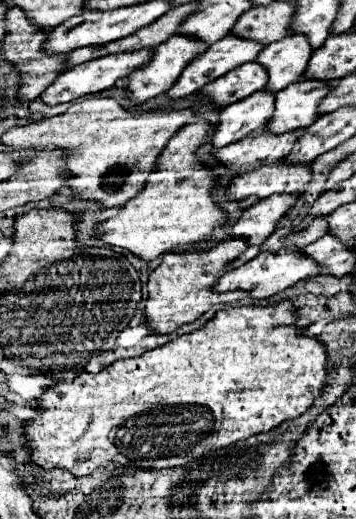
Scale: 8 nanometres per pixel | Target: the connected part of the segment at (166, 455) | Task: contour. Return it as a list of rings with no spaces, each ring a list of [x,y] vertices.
[[[281,300],[279,304],[271,304],[271,306],[245,306],[245,308],[233,308],[227,306],[223,310],[219,310],[215,314],[213,320],[209,320],[201,330],[183,334],[155,350],[149,350],[141,356],[135,358],[125,358],[125,360],[117,360],[111,366],[103,368],[97,374],[81,374],[75,380],[69,382],[57,382],[55,386],[51,386],[41,398],[39,398],[39,410],[41,416],[35,420],[29,420],[25,426],[25,436],[27,436],[27,446],[33,450],[31,460],[43,468],[65,468],[69,472],[73,472],[75,476],[87,476],[91,474],[95,468],[101,466],[125,466],[125,468],[175,468],[175,466],[185,466],[201,456],[207,456],[213,452],[213,448],[225,448],[229,444],[235,444],[239,440],[245,440],[249,436],[261,434],[261,432],[269,432],[275,426],[279,426],[283,420],[293,420],[297,416],[301,416],[309,406],[313,406],[313,402],[321,396],[323,386],[329,378],[329,368],[327,368],[327,350],[325,344],[317,338],[317,336],[305,336],[303,330],[297,326],[299,320],[299,312],[293,306],[291,300]]]

